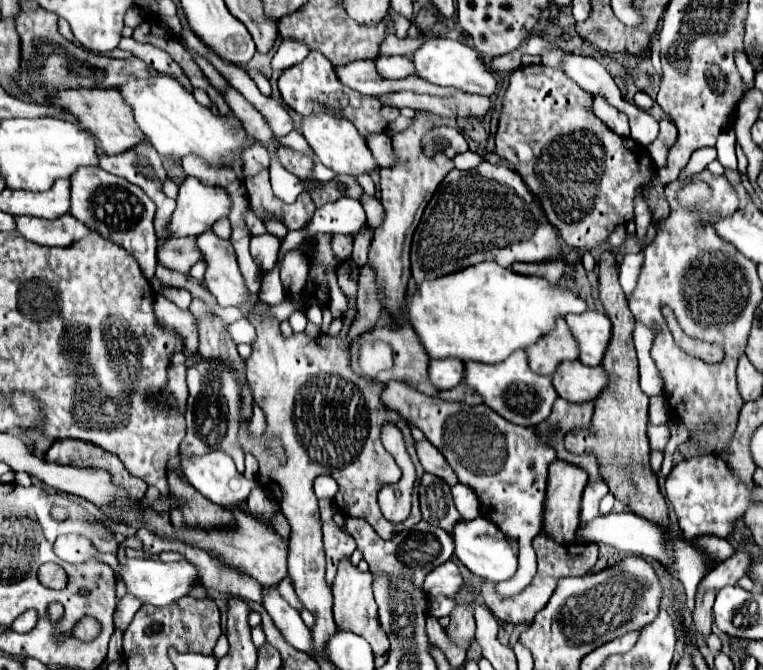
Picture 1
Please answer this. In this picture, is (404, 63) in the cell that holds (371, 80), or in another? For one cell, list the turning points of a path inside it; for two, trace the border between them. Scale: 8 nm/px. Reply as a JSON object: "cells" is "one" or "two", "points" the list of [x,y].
{"cells":"two","points":[[374,60],[375,69],[378,71],[378,74],[382,76],[382,78],[402,79],[407,78],[411,75],[415,75]]}

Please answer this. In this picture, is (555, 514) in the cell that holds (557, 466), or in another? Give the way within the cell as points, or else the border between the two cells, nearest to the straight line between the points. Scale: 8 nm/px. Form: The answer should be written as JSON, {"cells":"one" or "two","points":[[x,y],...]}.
{"cells":"one","points":[[562,491]]}

